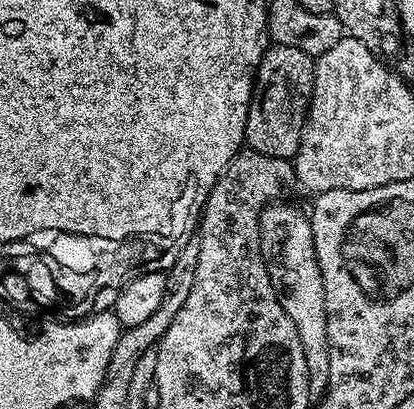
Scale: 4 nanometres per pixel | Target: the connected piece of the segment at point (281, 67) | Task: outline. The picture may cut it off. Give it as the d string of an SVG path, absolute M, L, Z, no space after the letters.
M269 44L258 63L256 82L252 88L252 102L248 108L246 131L244 132L247 148L258 151L262 155L295 158L296 153L300 150L304 121L308 118L308 108L314 91L315 66L315 60L310 55L306 55L306 51L297 51L294 47Z

